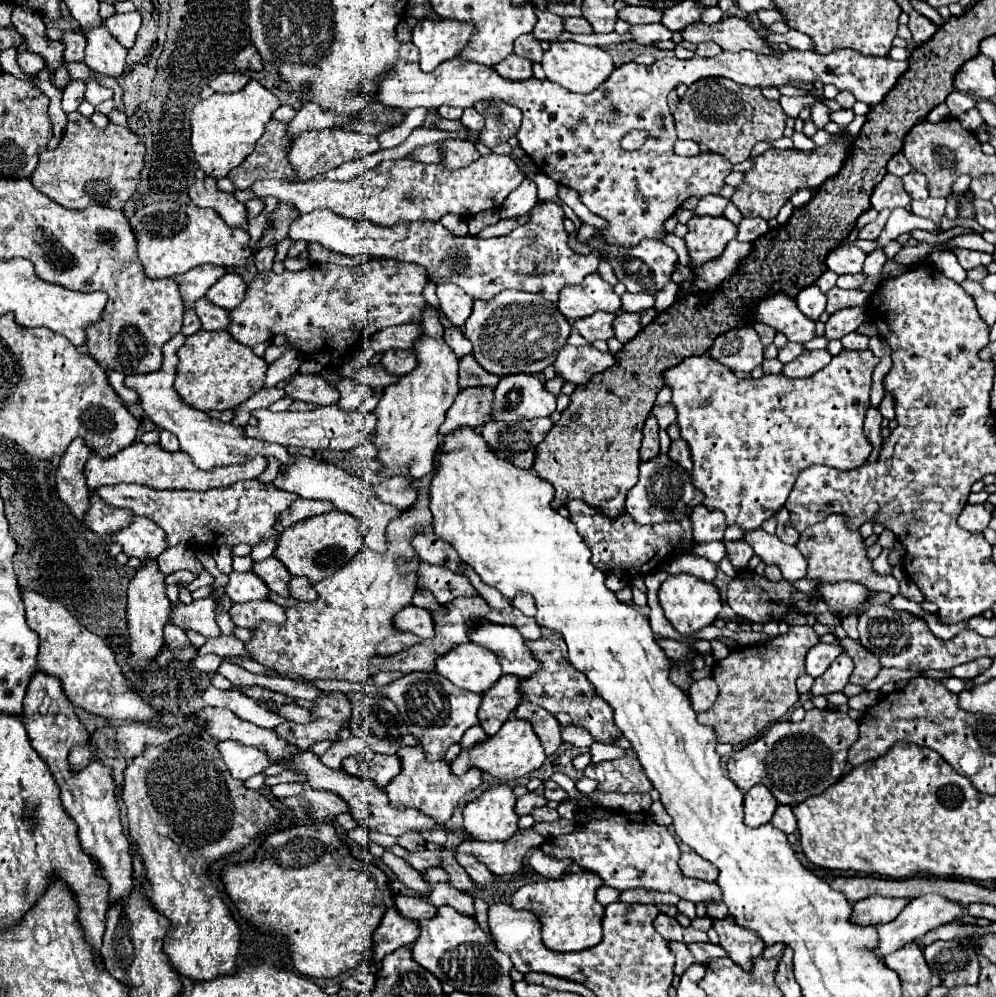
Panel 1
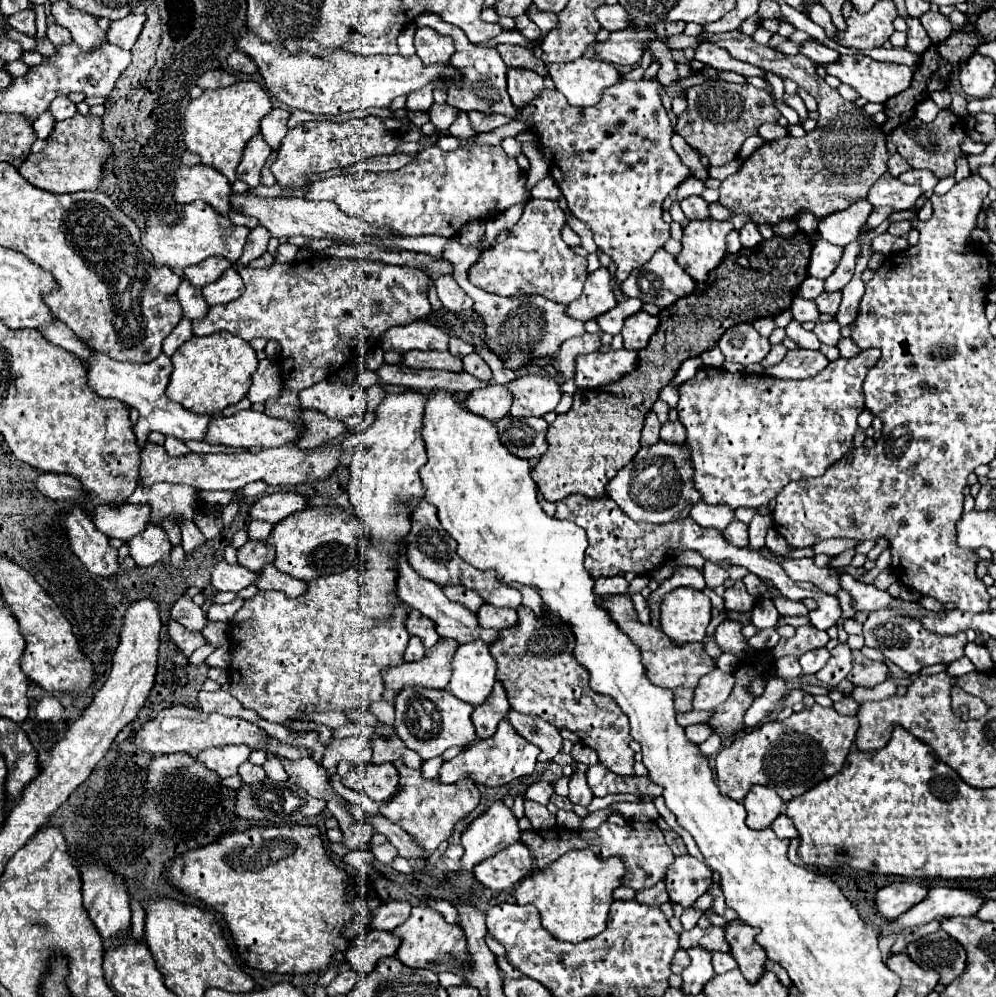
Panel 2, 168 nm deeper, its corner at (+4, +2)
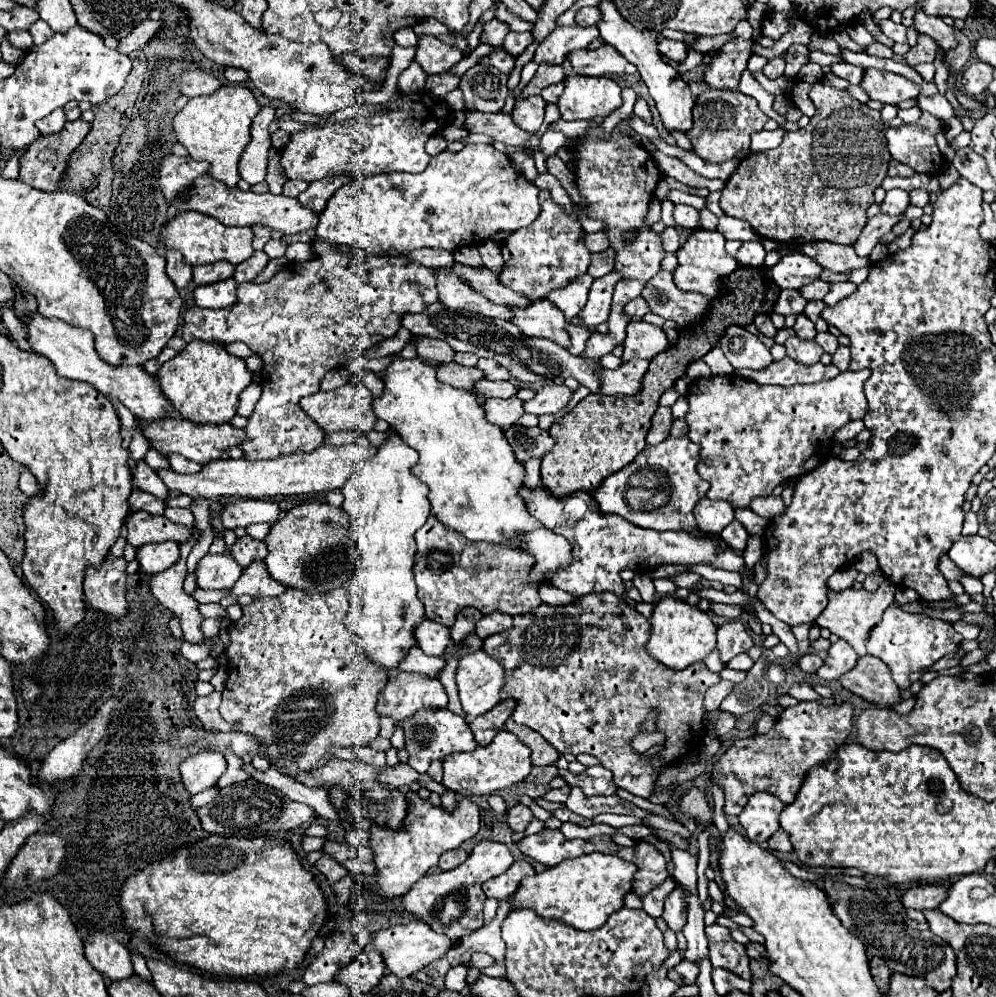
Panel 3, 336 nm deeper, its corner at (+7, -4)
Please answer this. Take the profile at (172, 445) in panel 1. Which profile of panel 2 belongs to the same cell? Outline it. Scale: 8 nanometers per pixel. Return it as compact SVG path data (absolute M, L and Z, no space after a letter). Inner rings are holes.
M166 437L166 441L164 441L164 449L170 453L170 455L174 455L174 457L180 457L180 455L186 455L188 453L188 447L184 445L184 443L180 443L178 439L174 439L174 437Z

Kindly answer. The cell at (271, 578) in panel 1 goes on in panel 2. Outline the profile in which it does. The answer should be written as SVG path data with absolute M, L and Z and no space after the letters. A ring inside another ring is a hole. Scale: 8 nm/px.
M248 541L244 547L238 549L238 563L242 567L248 567L254 573L262 573L262 567L268 563L274 563L274 547L262 541Z

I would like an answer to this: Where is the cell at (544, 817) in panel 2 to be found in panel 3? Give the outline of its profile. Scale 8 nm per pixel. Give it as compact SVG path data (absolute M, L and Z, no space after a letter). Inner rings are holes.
M517 803L513 809L507 811L507 825L511 831L525 831L529 821L533 819L533 813L529 807Z

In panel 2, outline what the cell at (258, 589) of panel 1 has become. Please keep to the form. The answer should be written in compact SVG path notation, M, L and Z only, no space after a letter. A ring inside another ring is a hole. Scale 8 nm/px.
M220 561L212 571L212 587L216 591L242 591L248 585L254 585L258 579L256 573L248 571L242 565L228 565L226 561Z

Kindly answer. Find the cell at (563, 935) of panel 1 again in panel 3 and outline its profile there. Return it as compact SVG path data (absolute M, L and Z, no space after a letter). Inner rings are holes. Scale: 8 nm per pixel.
M591 853L561 861L543 873L525 877L513 895L515 909L533 909L547 919L561 919L575 929L599 929L607 917L623 907L625 895L631 891L635 865L615 855Z

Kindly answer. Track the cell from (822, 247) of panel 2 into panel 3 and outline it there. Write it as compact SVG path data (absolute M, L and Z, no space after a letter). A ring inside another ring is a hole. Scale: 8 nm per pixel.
M797 251L779 259L779 263L771 269L771 277L779 289L799 289L815 281L821 271L823 267L817 261Z

